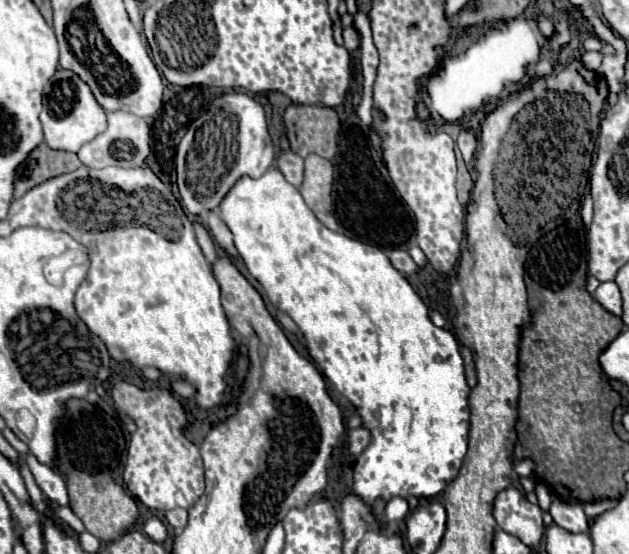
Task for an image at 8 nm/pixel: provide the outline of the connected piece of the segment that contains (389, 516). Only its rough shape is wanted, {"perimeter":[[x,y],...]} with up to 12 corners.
{"perimeter":[[394,497],[386,505],[384,527],[408,515],[408,501]]}

